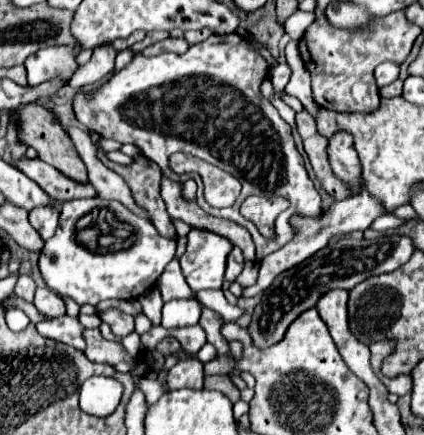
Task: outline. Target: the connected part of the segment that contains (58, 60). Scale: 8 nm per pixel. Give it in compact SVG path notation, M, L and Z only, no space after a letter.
M48 46L28 56L24 66L28 70L30 86L44 84L46 80L58 80L58 76L62 76L62 80L68 82L70 76L74 76L74 72L80 66L76 62L78 54L80 54L80 48L76 46L62 46L62 48Z

